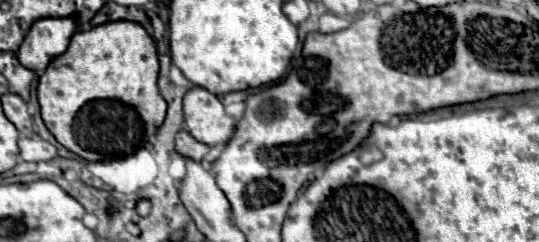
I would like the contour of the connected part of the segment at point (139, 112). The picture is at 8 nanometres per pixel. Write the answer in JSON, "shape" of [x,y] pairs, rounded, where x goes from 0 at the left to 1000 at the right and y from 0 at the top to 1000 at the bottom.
{"shape":[[[200,91],[174,107],[163,132],[145,124],[130,190],[111,240],[100,240],[71,339],[71,421],[78,496],[100,570],[156,661],[208,661],[230,653],[271,603],[308,488],[308,421],[293,380],[293,231],[286,165],[260,99],[249,91]]]}

